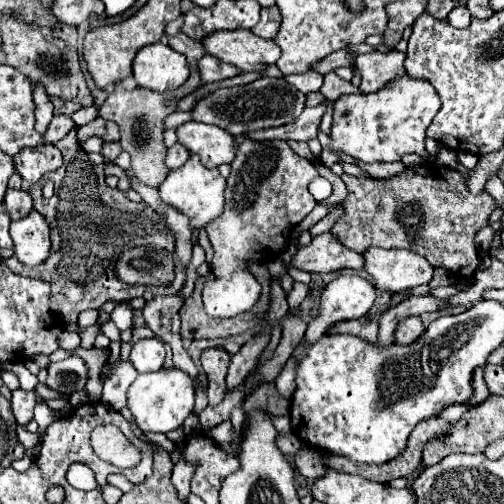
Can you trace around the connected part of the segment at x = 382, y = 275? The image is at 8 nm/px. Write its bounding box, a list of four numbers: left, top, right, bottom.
[364,248,432,292]

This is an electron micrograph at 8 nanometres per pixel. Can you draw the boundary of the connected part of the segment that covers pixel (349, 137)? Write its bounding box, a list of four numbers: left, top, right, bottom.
[322,74,440,168]

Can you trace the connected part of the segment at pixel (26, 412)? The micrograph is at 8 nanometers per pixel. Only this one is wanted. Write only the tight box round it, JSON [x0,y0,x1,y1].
[12,390,38,426]

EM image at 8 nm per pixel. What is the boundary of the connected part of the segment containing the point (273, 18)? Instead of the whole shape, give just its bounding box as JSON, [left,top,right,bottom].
[252,6,280,38]

